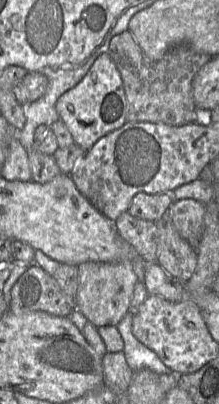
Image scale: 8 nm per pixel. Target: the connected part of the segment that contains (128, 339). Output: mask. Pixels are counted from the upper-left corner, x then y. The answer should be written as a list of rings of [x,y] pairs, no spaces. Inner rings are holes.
[[[128,312],[116,325],[124,341],[123,352],[129,367],[133,371],[147,368],[160,375],[172,373],[172,370],[161,361],[153,350],[142,344],[134,336],[132,322],[133,315]]]

